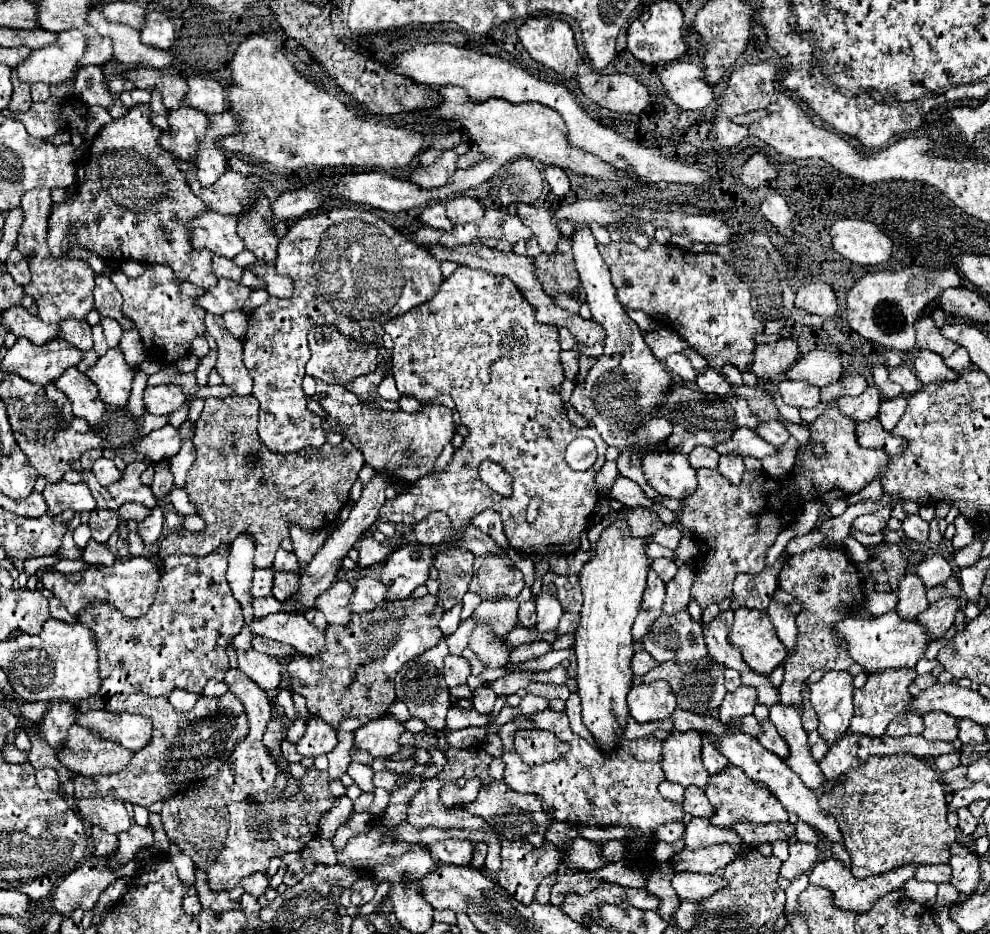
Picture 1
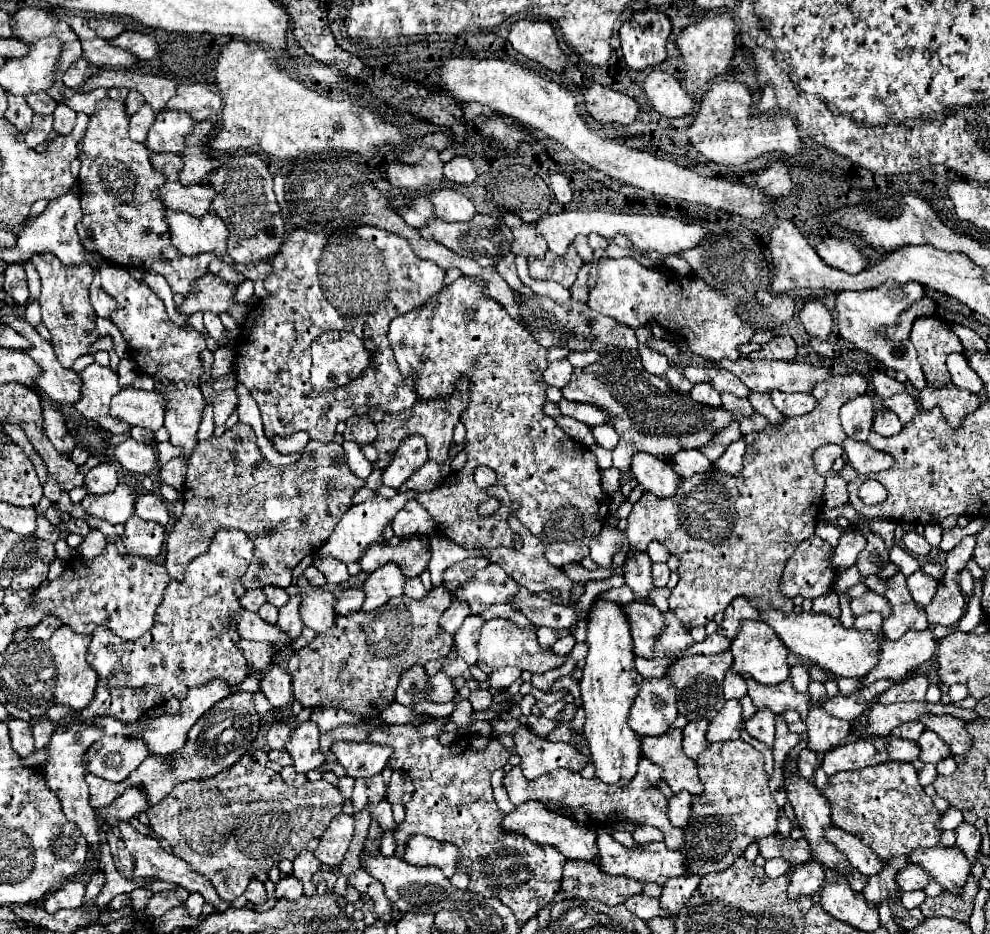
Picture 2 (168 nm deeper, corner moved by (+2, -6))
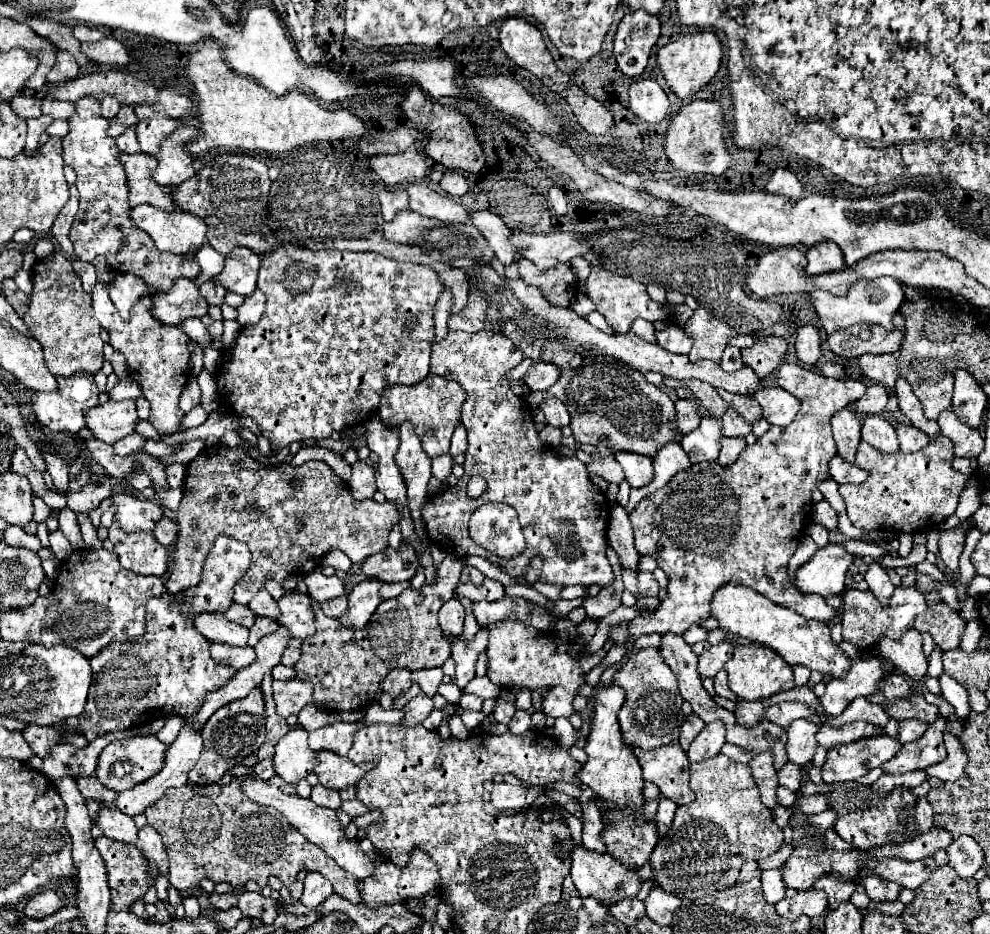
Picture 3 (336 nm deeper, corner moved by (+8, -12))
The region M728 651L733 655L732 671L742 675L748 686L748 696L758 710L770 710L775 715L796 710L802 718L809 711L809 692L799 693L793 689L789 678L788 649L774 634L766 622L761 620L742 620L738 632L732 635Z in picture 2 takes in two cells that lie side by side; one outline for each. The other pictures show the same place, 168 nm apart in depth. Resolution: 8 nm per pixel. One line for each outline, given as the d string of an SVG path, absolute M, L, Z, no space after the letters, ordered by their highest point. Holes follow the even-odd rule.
M742 620L738 632L732 635L728 651L733 655L731 670L739 675L748 674L754 681L766 685L776 685L789 678L787 646L777 637L777 634L774 634L773 628L770 628L766 622Z
M743 674L748 686L748 696L758 710L770 710L775 715L796 710L802 718L809 711L809 692L799 693L793 689L791 680L785 680L776 685L766 685L754 681L748 674Z

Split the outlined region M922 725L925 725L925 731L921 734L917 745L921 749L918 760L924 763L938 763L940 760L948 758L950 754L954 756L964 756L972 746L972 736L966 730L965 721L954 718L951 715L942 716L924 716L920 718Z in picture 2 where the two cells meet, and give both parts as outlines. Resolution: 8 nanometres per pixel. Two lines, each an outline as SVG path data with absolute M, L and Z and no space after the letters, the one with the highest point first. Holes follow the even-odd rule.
M951 715L924 716L920 718L925 729L939 734L951 749L954 756L964 756L972 746L972 736L966 730L965 721Z
M929 729L923 731L916 744L921 749L918 760L924 763L938 763L952 754L947 742Z

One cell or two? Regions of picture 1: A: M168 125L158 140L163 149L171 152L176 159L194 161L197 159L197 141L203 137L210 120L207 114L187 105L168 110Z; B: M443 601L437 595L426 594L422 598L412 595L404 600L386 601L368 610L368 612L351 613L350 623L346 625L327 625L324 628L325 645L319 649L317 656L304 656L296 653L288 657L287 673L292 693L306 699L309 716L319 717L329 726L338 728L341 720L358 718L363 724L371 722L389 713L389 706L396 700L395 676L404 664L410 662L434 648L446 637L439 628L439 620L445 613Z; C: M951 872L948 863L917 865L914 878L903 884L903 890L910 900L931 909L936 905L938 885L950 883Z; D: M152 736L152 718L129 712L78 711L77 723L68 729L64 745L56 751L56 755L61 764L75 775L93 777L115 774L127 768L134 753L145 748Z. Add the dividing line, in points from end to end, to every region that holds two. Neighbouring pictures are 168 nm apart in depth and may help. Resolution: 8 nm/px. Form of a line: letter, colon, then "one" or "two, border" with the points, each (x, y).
A: one
B: one
C: two, border (914, 876), (916, 879), (933, 881), (938, 884)
D: two, border (77, 723), (105, 737), (115, 739), (133, 753)

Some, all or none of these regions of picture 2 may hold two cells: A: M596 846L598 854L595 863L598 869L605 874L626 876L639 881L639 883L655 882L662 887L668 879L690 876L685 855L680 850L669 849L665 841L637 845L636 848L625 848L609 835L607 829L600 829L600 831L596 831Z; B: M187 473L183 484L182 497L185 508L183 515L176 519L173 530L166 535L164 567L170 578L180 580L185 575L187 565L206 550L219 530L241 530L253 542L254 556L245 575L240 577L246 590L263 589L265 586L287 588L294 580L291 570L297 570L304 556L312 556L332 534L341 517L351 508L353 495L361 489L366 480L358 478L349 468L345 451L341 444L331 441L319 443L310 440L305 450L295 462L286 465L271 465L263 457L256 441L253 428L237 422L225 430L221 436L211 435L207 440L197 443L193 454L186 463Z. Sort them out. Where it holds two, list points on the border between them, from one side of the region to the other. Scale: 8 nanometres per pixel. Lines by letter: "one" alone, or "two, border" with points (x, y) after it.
A: one
B: one

